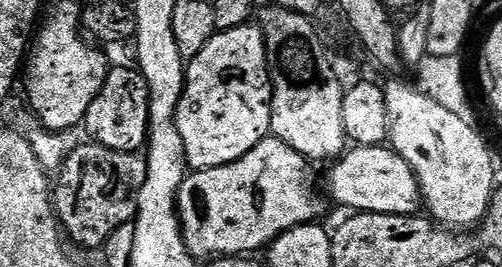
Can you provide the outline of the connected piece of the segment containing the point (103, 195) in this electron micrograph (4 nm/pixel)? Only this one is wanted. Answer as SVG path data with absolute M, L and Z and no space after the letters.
M95 142L87 143L79 143L70 155L63 157L58 168L60 177L54 180L54 207L69 241L100 250L112 234L135 221L136 200L148 162L135 152L119 152Z

